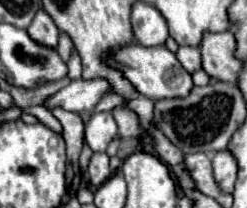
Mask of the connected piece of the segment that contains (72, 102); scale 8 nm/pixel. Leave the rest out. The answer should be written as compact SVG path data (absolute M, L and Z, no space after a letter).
M71 80L69 86L61 88L57 94L49 96L43 106L53 110L53 108L63 108L67 112L83 112L83 110L93 110L93 106L99 102L101 96L109 92L107 80Z

